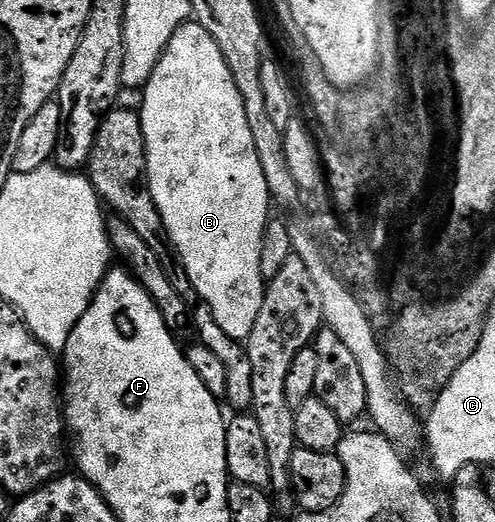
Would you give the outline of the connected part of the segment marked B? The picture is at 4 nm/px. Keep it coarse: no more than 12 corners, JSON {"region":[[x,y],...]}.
{"region":[[189,20],[138,106],[189,287],[243,343],[270,199],[242,92]]}

